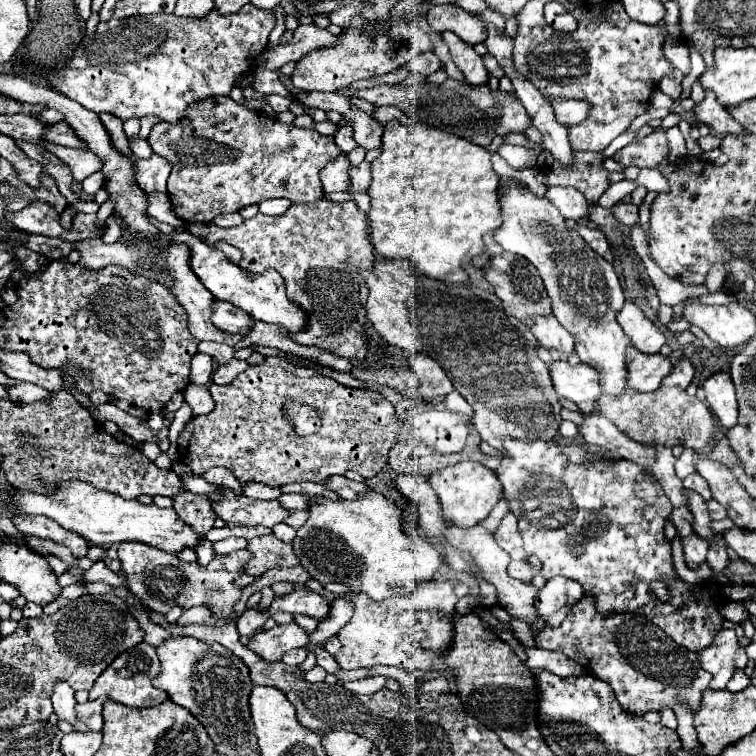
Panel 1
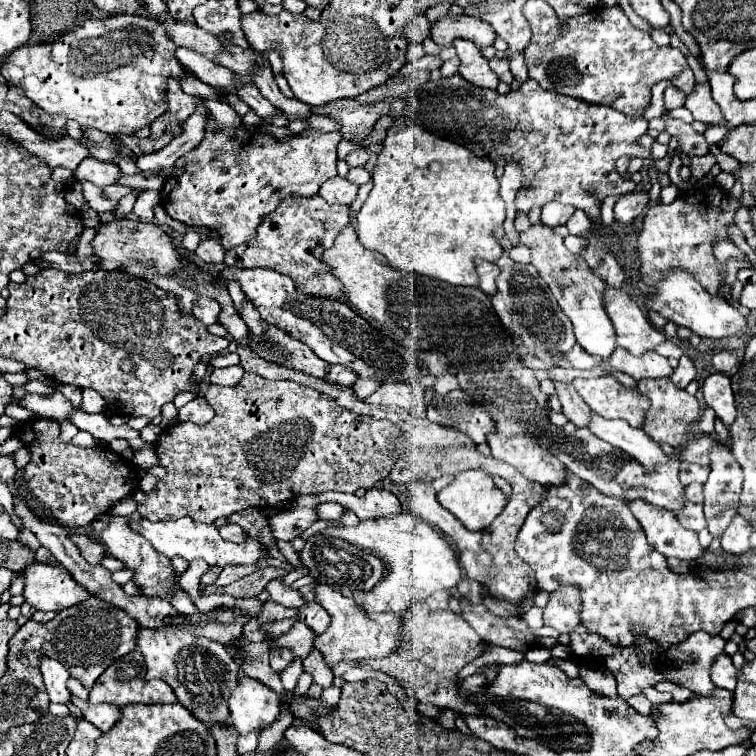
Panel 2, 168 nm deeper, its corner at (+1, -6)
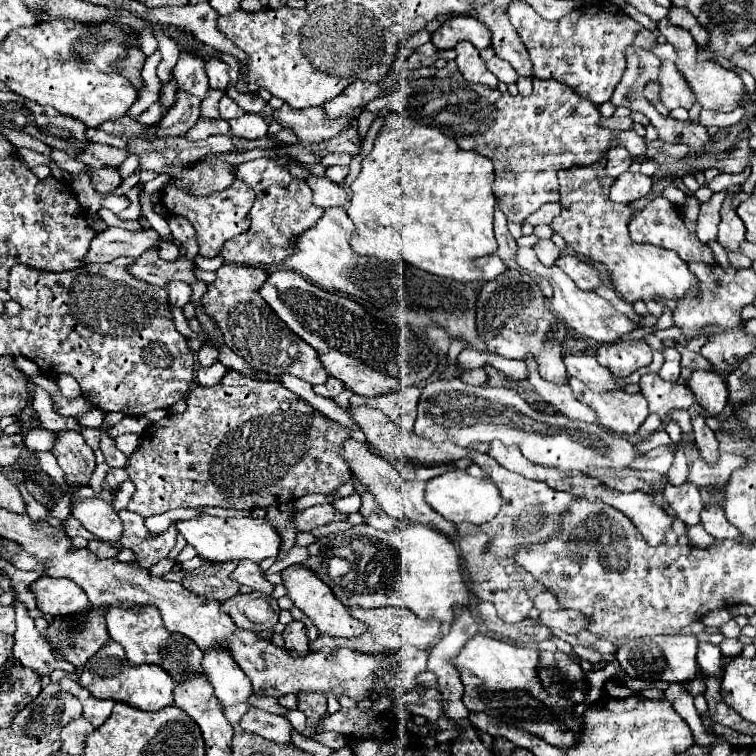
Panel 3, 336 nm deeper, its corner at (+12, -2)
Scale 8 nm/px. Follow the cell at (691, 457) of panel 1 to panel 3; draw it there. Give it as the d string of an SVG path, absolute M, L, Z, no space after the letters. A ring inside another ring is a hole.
M722 454L714 464L708 464L704 460L696 460L690 468L688 480L696 486L726 486L732 472L738 468L744 468L748 464L746 456L736 454Z

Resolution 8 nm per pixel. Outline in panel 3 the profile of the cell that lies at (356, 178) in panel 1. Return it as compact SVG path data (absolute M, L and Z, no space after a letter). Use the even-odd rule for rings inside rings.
M330 166L330 168L326 168L326 178L330 178L336 184L340 184L346 178L346 174L348 174L346 166Z

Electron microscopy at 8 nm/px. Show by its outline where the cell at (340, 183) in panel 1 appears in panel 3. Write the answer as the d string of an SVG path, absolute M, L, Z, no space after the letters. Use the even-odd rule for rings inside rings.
M312 176L306 178L306 184L312 190L312 204L320 208L330 208L330 206L346 206L348 204L348 194L340 184L334 184L326 176Z

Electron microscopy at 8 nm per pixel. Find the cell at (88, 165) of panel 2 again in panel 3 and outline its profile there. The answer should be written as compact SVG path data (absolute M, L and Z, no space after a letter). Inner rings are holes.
M108 168L92 170L92 184L100 194L110 194L122 184L122 176L118 170L108 170Z

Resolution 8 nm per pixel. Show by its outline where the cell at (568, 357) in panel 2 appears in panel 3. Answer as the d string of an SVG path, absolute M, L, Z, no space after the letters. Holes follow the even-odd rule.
M588 352L588 354L568 354L568 356L564 356L564 364L566 364L566 370L568 370L570 376L582 380L594 392L602 394L602 392L622 390L622 386L616 384L610 370L600 366L592 352Z

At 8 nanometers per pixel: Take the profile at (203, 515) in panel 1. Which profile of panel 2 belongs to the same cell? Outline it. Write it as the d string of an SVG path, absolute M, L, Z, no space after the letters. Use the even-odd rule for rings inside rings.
M247 372L241 382L237 386L215 386L209 384L205 390L205 398L207 402L213 406L215 410L215 418L203 426L195 426L191 422L177 422L175 426L169 426L167 432L163 432L157 440L157 456L159 456L159 464L167 470L167 478L157 482L157 488L153 492L147 494L147 500L143 504L139 504L139 514L143 518L149 520L163 520L163 518L179 518L179 516L189 516L195 522L203 522L203 524L213 524L213 520L217 518L227 518L233 512L239 512L243 508L249 506L261 506L261 508L269 508L275 506L279 502L297 498L301 494L321 494L327 490L333 492L355 492L357 488L373 488L379 480L387 478L391 468L393 468L393 460L397 456L395 448L397 448L397 438L399 438L399 426L393 424L391 420L375 420L373 416L363 416L363 414L355 414L351 410L341 408L331 396L321 394L313 388L307 388L303 384L297 384L293 380L267 380L259 374Z

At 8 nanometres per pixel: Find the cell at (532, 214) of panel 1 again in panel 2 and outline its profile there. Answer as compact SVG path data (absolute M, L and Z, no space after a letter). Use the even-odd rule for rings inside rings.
M535 224L529 226L529 230L519 234L519 244L527 246L531 250L531 266L537 268L537 272L541 274L541 278L547 282L547 286L551 288L553 296L557 298L561 310L565 312L565 316L571 320L573 324L573 334L577 344L593 356L599 356L603 360L609 360L609 356L615 352L617 342L615 342L615 328L605 312L603 306L603 292L613 288L607 282L603 282L599 276L595 276L589 266L583 262L583 258L573 256L565 244L563 238L557 236L553 232L551 226L545 224Z

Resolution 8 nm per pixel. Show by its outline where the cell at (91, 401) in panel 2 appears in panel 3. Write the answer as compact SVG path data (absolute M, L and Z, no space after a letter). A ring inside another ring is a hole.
M60 375L56 378L56 383L62 395L69 400L82 394L78 382L70 375Z

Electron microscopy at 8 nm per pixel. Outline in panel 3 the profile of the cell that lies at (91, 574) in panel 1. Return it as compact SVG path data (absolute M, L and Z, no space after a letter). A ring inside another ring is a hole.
M238 560L238 566L234 568L234 572L230 574L230 578L238 584L246 584L250 586L252 590L256 592L262 592L262 594L270 594L274 590L274 586L264 578L264 574L260 572L260 566L254 564L254 562L248 562L248 560Z

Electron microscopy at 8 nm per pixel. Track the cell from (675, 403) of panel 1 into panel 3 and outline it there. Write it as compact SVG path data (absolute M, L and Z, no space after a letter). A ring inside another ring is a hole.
M644 374L640 378L640 388L650 404L650 412L660 414L664 420L670 410L674 408L688 410L694 404L694 394L686 384L666 382L658 374Z

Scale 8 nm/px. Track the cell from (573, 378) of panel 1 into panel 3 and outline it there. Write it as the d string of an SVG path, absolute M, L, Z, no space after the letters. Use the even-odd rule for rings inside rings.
M570 378L570 386L576 400L588 404L596 412L600 426L618 436L636 434L650 414L642 394L628 394L624 390L616 394L596 394L576 378Z

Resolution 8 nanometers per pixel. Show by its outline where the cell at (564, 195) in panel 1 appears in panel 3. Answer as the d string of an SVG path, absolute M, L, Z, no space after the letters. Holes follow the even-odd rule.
M544 204L544 206L538 208L534 214L530 214L530 216L526 218L526 222L532 224L532 226L550 224L558 214L560 214L560 206L558 206L558 204Z

